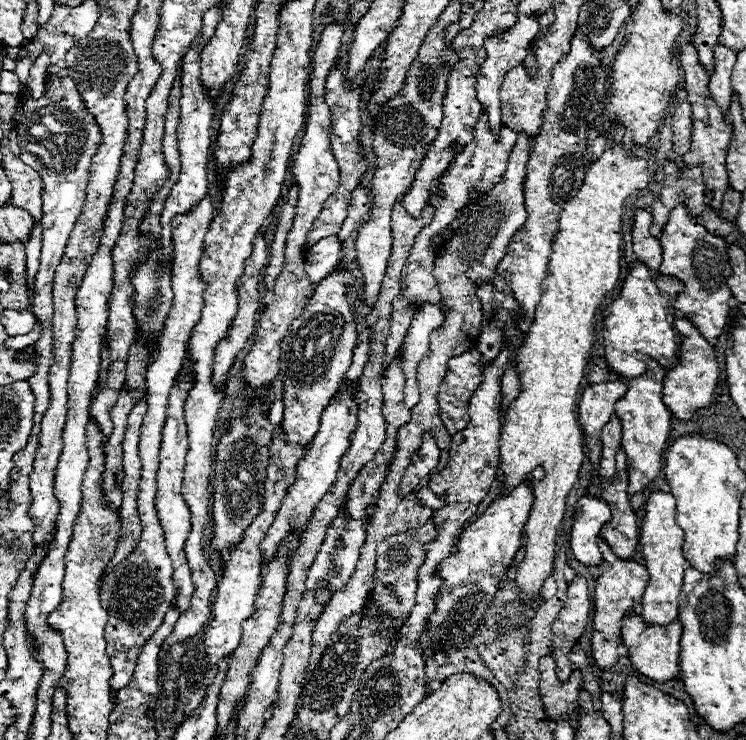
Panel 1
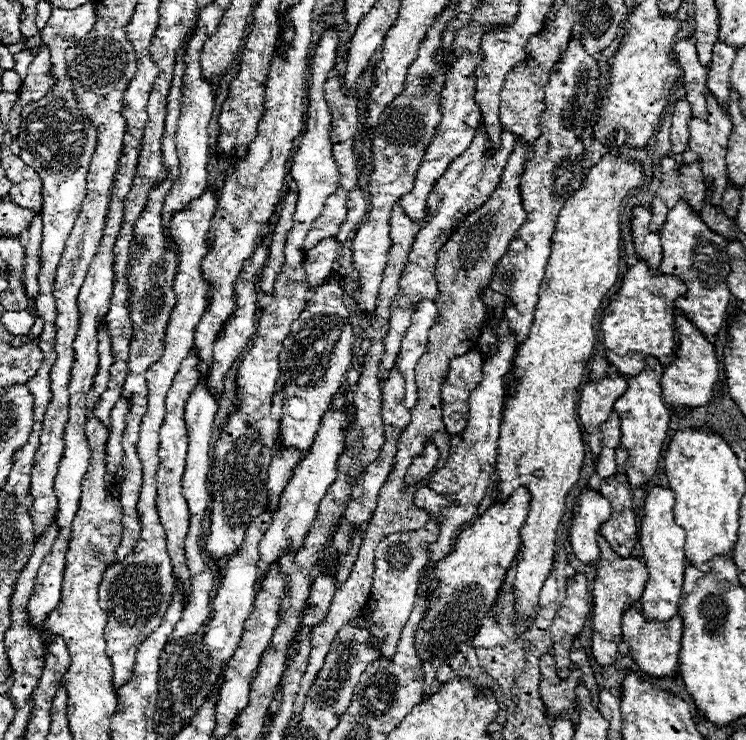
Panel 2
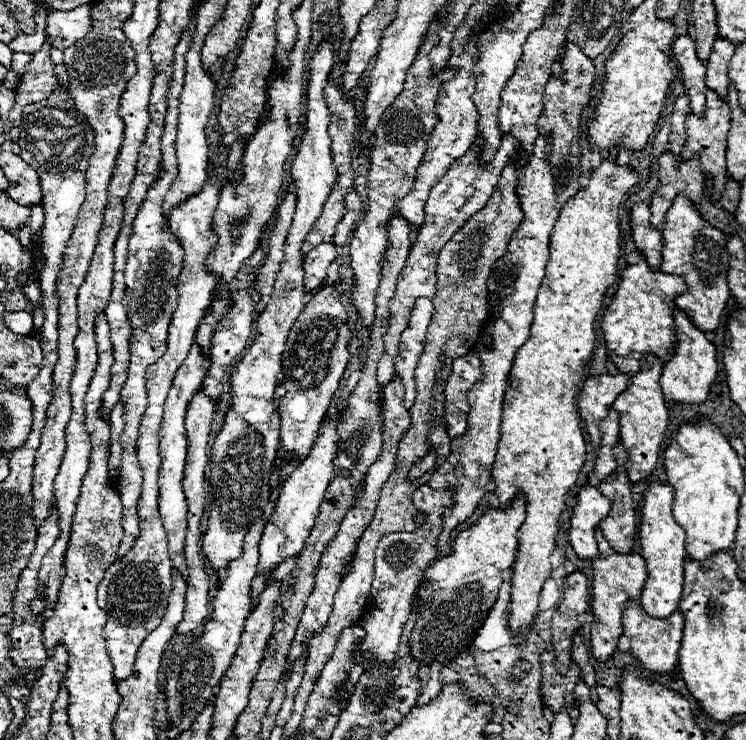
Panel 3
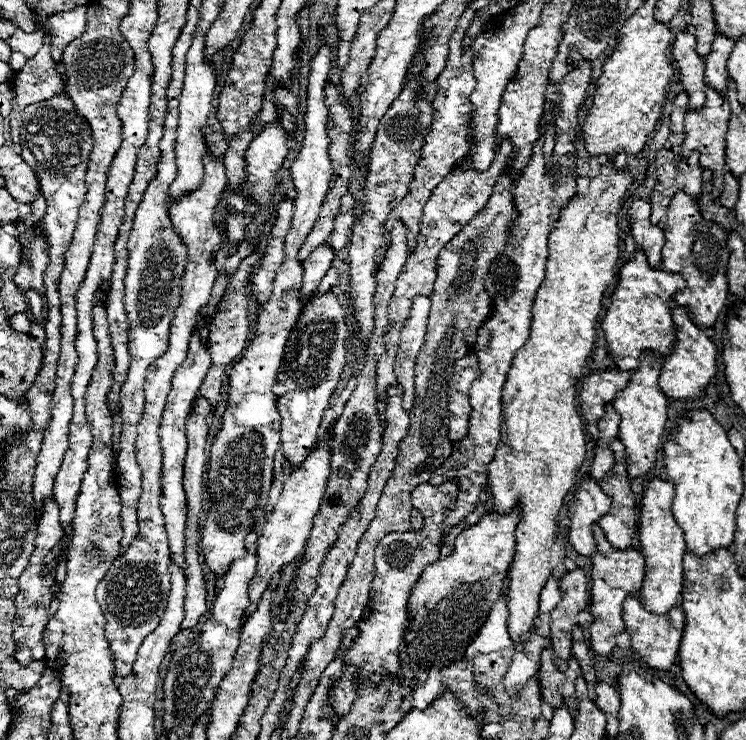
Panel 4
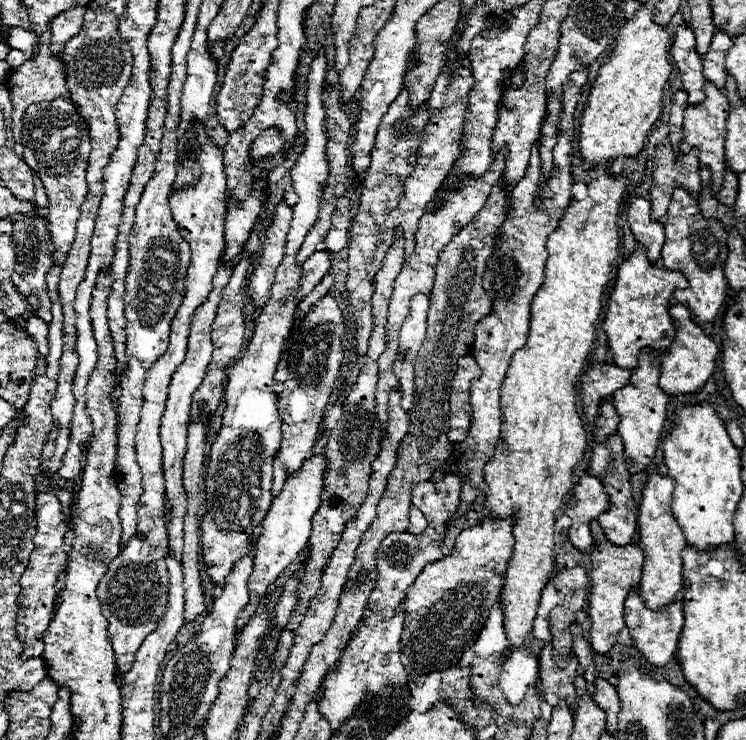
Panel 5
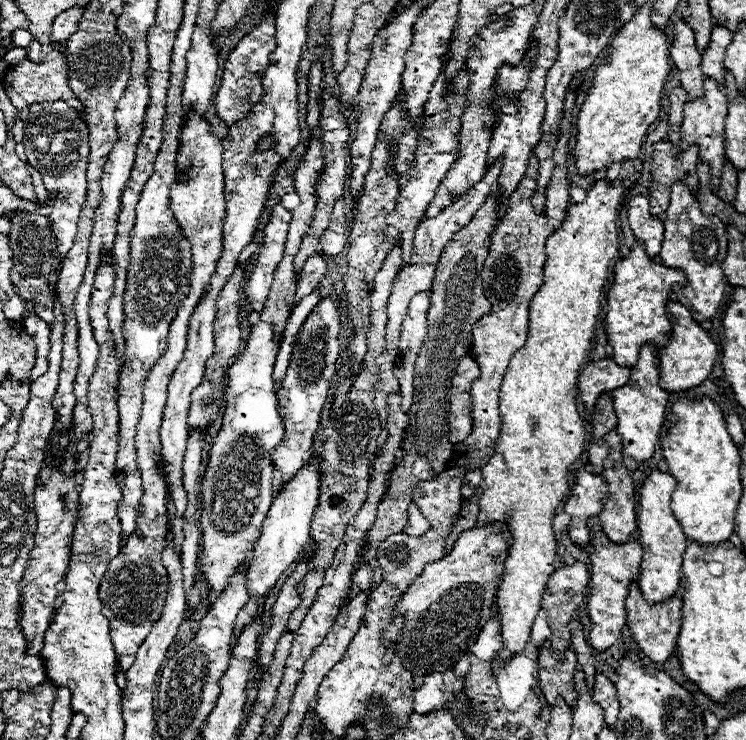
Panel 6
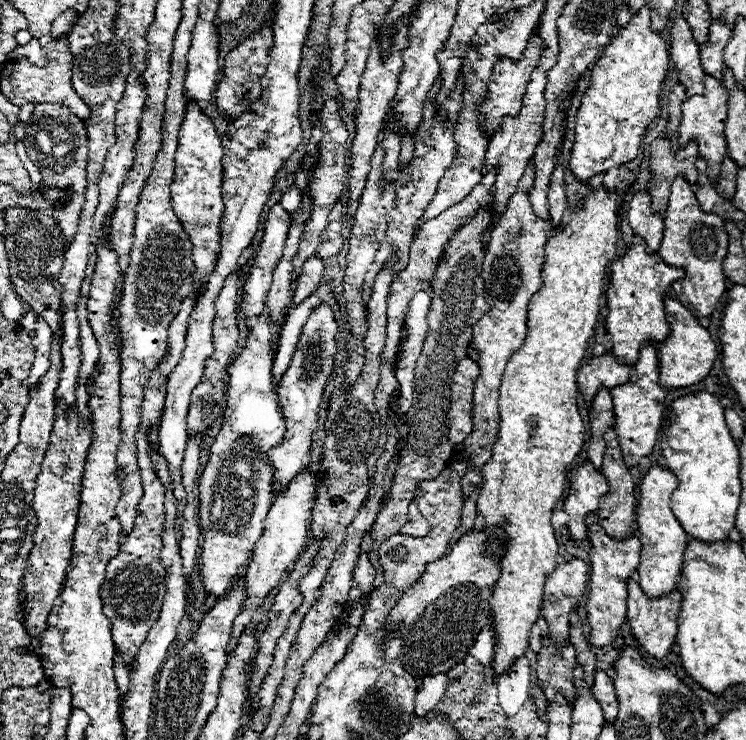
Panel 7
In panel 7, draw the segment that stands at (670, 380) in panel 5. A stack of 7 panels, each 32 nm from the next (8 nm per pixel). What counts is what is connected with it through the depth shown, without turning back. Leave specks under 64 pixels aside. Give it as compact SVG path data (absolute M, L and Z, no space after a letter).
M670 294L664 296L664 310L670 322L670 336L664 344L658 346L658 356L660 356L660 376L662 376L662 386L664 388L688 388L692 384L702 382L708 374L710 368L716 360L716 344L710 336L710 332L700 326L700 322L692 316L692 312L678 302L676 298L672 298Z

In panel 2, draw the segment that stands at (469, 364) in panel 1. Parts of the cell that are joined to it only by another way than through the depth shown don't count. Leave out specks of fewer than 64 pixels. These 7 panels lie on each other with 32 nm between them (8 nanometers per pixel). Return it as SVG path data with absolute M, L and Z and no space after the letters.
M470 350L450 360L450 372L442 384L442 418L450 436L460 434L468 422L468 396L482 380L482 354Z

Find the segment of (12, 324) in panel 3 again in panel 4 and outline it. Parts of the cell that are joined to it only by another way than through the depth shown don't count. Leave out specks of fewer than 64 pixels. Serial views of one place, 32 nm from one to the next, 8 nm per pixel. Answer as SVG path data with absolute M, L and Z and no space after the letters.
M18 312L18 314L12 314L6 318L10 322L10 328L16 328L16 332L30 332L30 324L32 324L32 318L28 312Z

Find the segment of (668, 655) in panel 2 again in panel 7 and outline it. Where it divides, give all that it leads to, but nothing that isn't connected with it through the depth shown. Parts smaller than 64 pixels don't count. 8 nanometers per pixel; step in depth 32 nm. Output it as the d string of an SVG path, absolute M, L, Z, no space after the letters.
M628 580L628 622L630 622L630 630L634 634L634 638L638 640L640 648L650 654L656 660L666 658L666 654L672 650L674 646L674 638L678 634L678 612L680 612L680 602L682 596L678 592L672 592L668 596L664 596L662 600L648 600L646 594L642 592L640 584L634 580Z

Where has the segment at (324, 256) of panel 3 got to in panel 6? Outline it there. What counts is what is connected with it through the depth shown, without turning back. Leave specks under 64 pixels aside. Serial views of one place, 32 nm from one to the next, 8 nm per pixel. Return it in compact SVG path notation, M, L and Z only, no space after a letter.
M316 252L314 256L310 256L310 260L306 260L304 268L302 268L302 274L298 278L298 288L296 288L296 294L294 294L294 302L298 304L304 296L308 296L310 292L314 292L314 288L320 284L322 276L326 274L328 270L328 264L326 264L326 258Z

